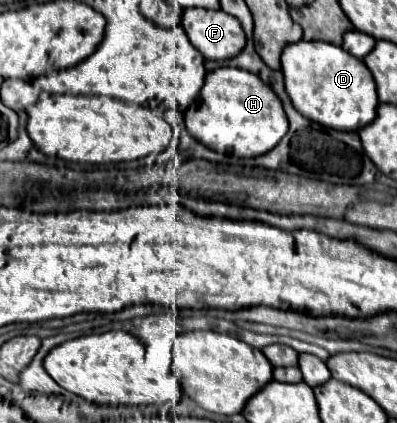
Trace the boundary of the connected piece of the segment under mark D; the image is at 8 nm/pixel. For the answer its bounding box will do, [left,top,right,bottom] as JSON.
[282,42,378,130]

